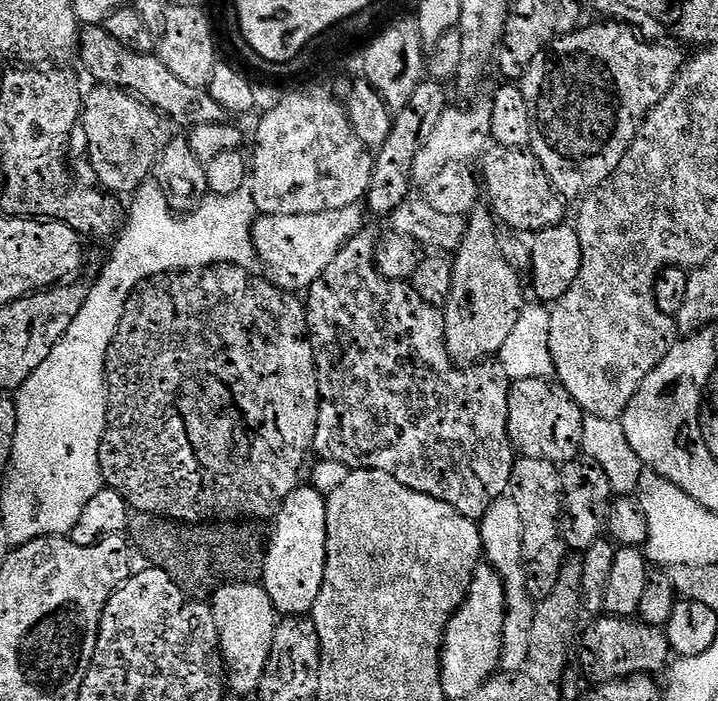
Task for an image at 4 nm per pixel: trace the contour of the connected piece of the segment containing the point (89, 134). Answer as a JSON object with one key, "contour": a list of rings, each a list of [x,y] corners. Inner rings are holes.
{"contour":[[[96,84],[93,92],[82,100],[82,129],[84,148],[88,151],[88,164],[96,175],[95,183],[109,194],[131,194],[139,184],[149,179],[154,162],[170,139],[169,121],[164,113],[145,104],[143,100],[111,88],[109,84]]]}

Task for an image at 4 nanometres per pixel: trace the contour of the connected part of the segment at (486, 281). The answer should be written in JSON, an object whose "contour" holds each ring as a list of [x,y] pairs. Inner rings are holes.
{"contour":[[[480,206],[475,209],[467,217],[468,229],[466,230],[466,234],[462,238],[462,242],[460,243],[459,250],[454,253],[454,263],[452,266],[452,273],[454,274],[454,282],[452,283],[452,289],[450,290],[450,298],[448,299],[446,307],[443,309],[444,313],[444,345],[448,348],[448,355],[452,357],[453,361],[457,365],[467,366],[470,364],[479,364],[481,362],[487,361],[488,356],[492,356],[496,351],[499,350],[500,347],[503,346],[504,343],[509,343],[512,340],[512,332],[515,328],[518,327],[521,319],[522,313],[520,311],[524,308],[524,292],[520,289],[520,276],[518,273],[512,269],[512,264],[507,260],[506,257],[500,253],[500,240],[496,237],[496,228],[498,229],[498,221],[493,215],[491,211],[487,207]]]}

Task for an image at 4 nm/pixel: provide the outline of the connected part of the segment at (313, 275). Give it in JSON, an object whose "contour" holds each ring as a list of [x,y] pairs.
{"contour":[[[360,204],[342,206],[342,210],[326,210],[322,214],[257,215],[252,225],[252,241],[259,263],[278,272],[292,272],[298,281],[310,286],[326,266],[338,258],[338,250],[342,250],[350,238],[365,231],[364,216],[366,212]]]}

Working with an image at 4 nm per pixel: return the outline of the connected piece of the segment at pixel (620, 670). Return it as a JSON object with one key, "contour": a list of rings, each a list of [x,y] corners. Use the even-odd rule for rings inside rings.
{"contour":[[[596,618],[584,632],[580,660],[596,682],[622,680],[626,676],[663,673],[670,664],[668,634],[663,627],[632,618]]]}

